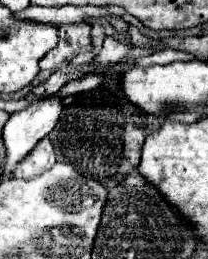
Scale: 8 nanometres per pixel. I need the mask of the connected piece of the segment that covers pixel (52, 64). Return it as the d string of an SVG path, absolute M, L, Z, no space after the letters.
M71 23L59 27L59 43L39 61L41 71L55 71L71 57L87 51L91 45L91 25L89 23Z

